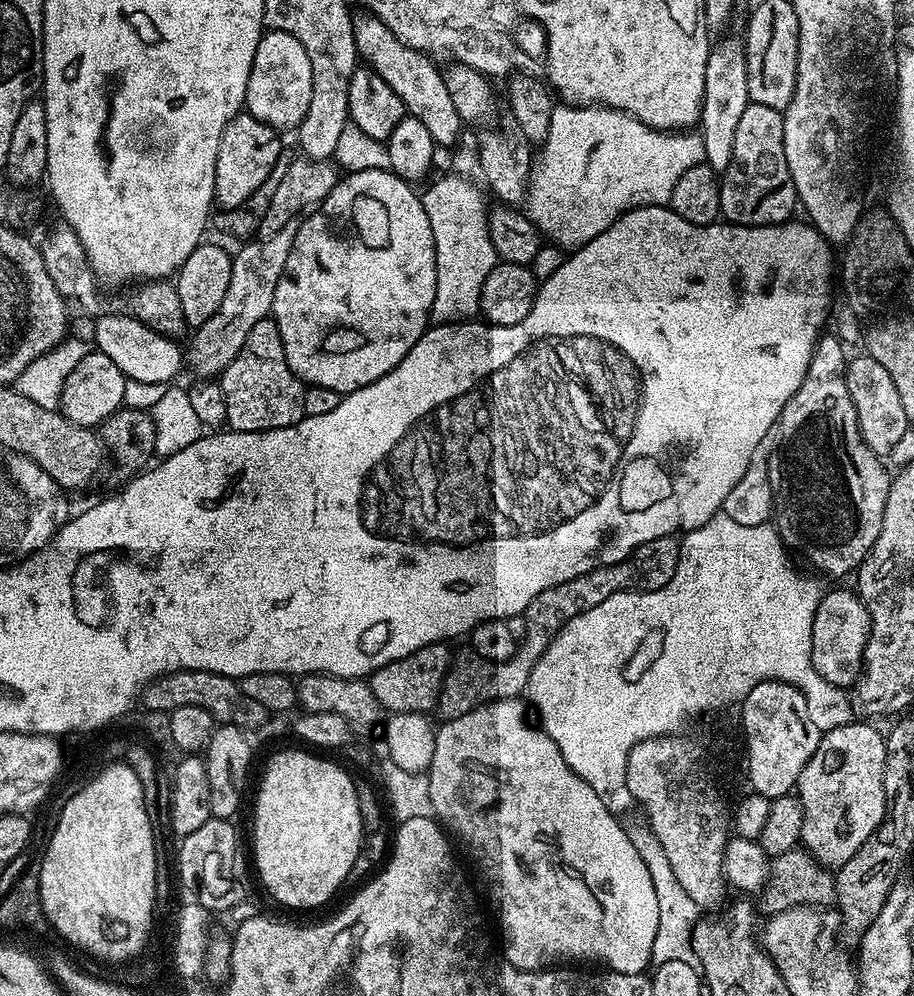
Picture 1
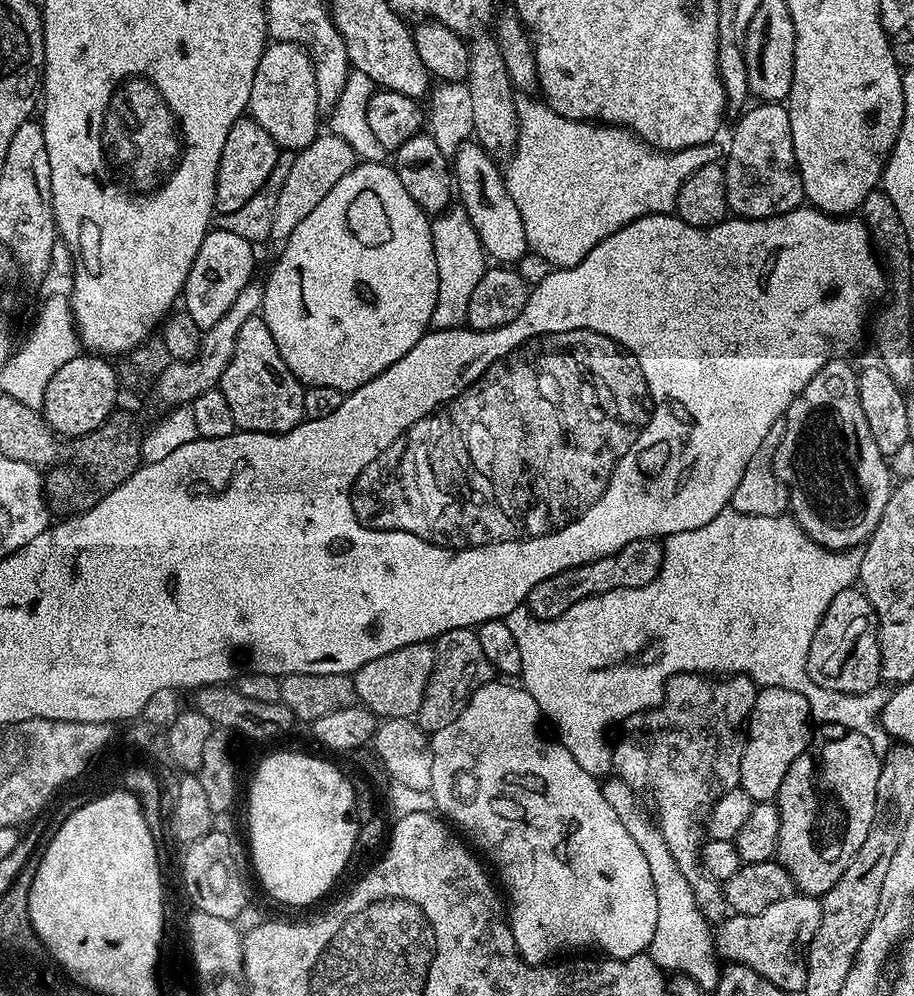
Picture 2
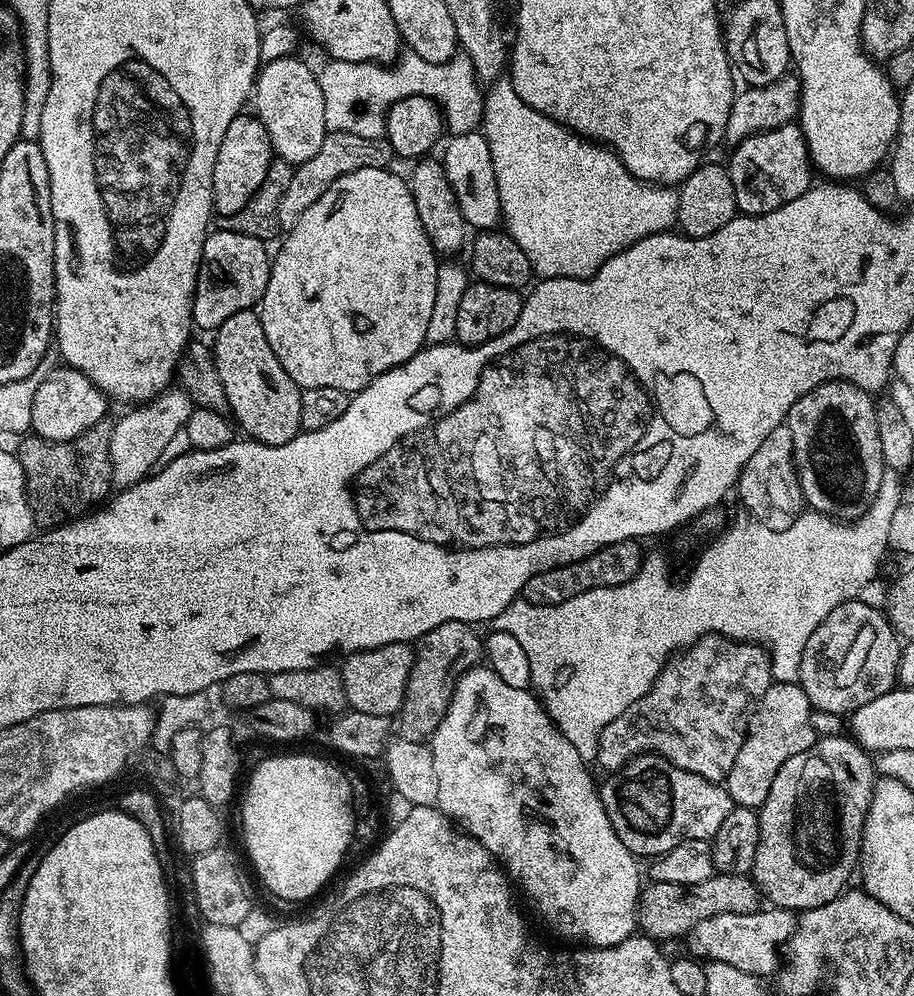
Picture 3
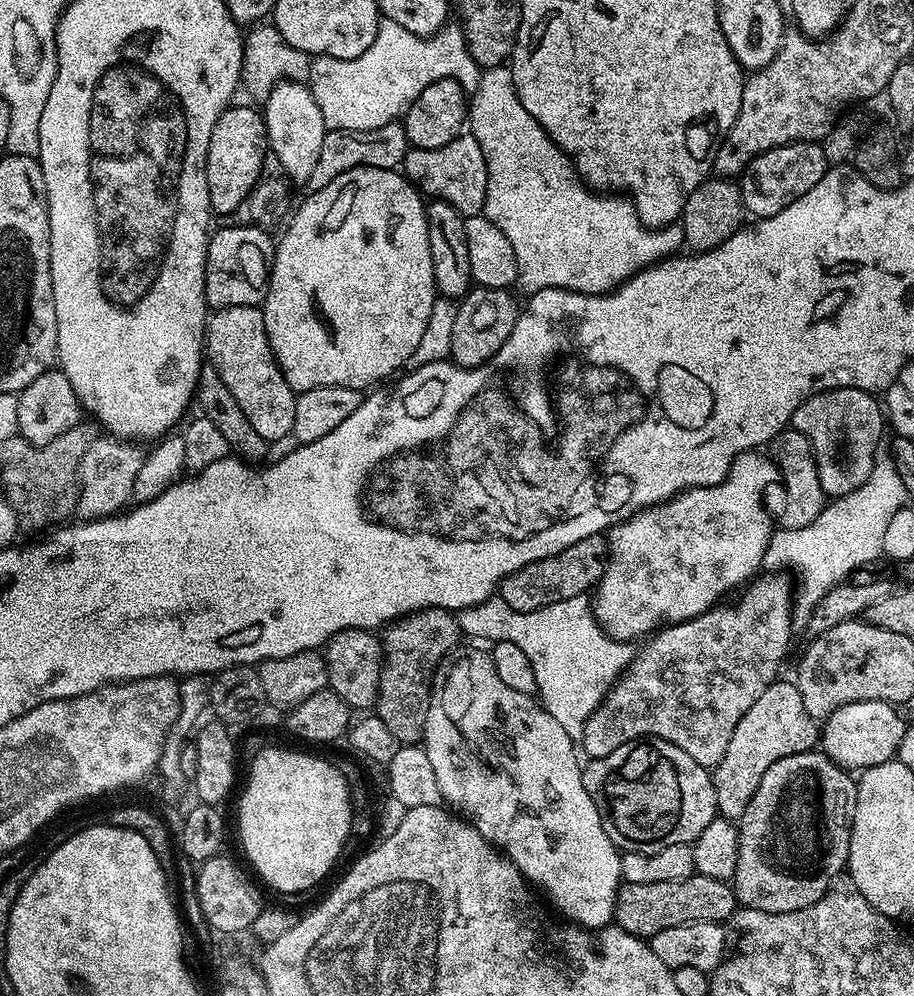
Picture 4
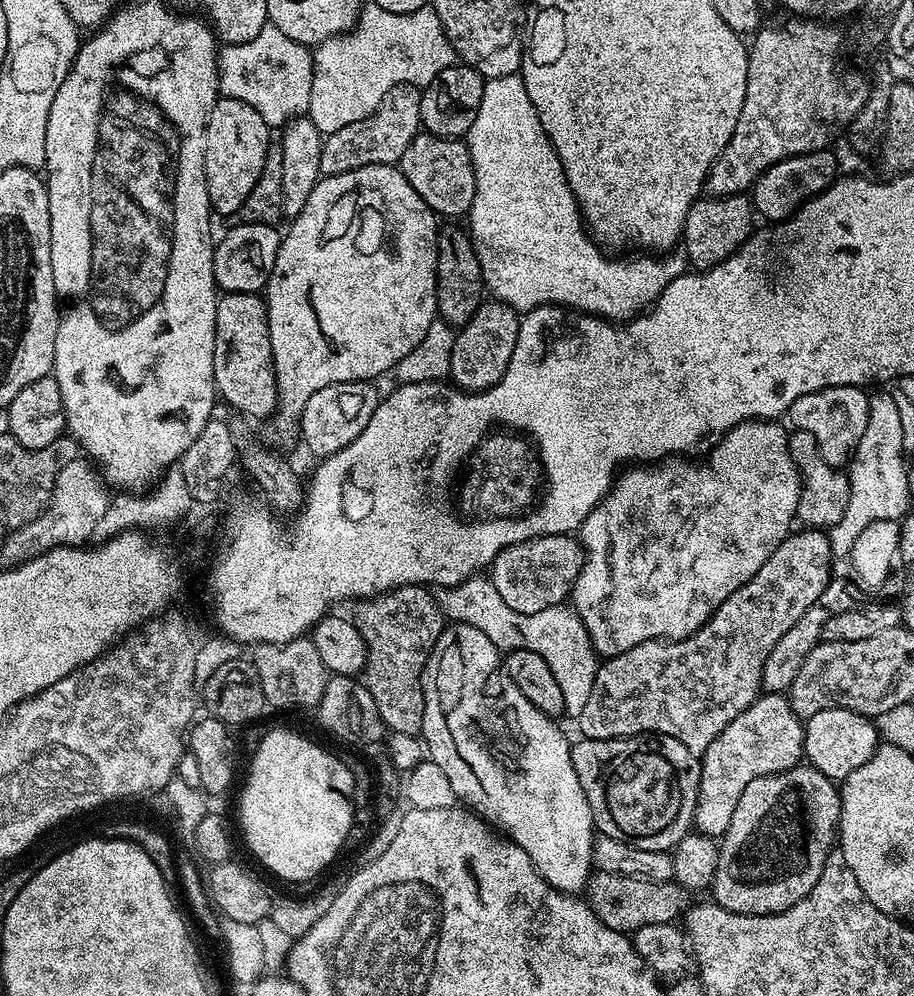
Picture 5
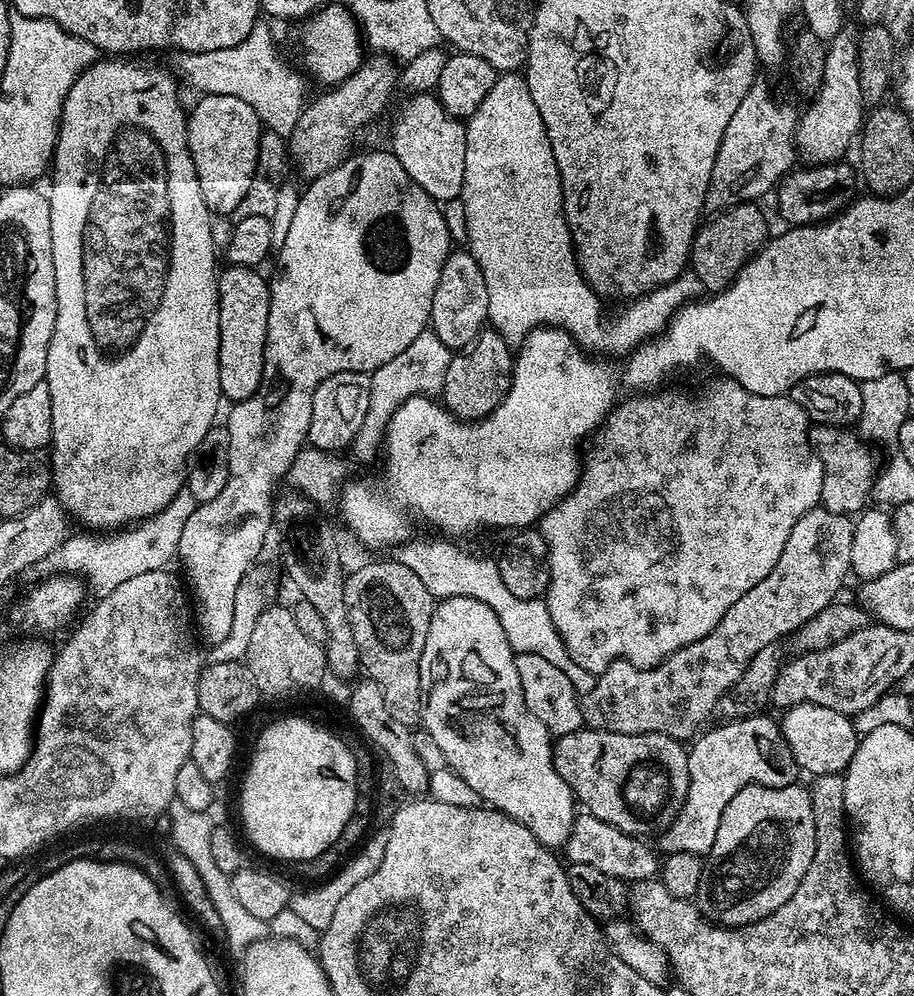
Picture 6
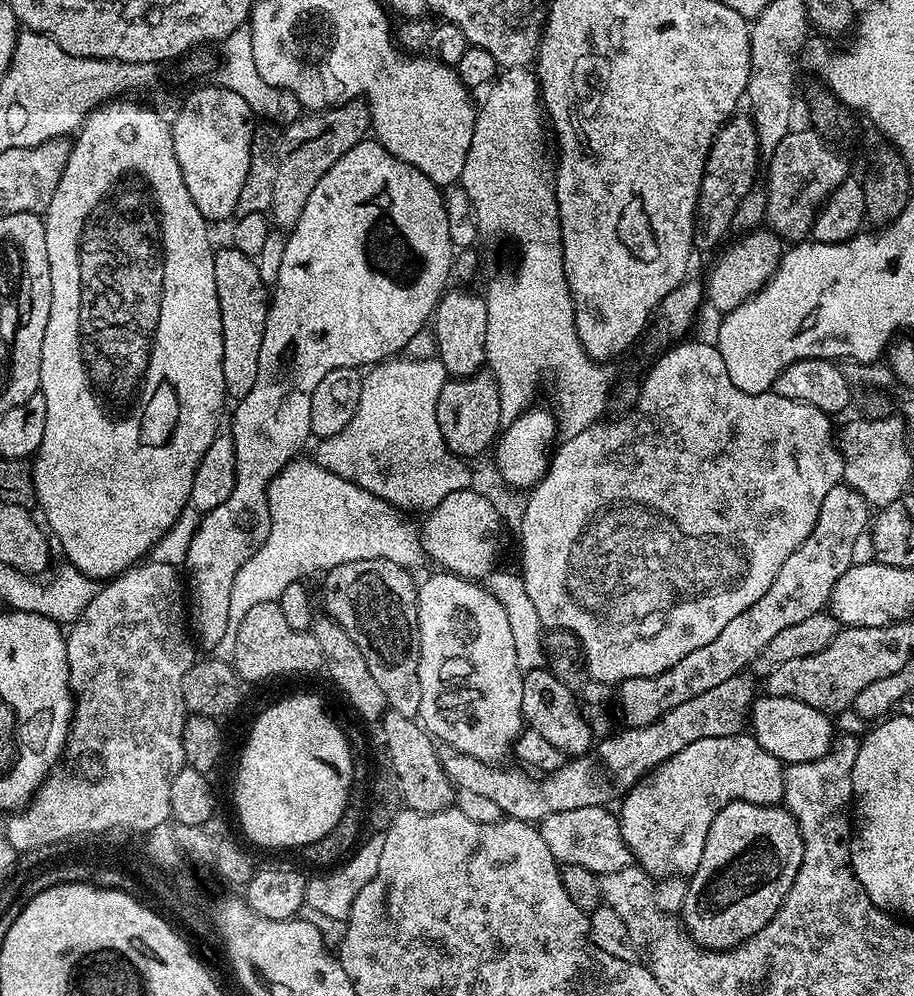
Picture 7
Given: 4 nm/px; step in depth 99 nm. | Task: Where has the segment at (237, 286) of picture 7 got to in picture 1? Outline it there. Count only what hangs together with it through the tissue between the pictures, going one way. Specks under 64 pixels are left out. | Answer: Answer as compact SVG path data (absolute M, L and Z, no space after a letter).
M271 318L259 320L250 329L246 342L242 342L242 350L238 350L234 362L230 362L230 366L226 366L226 370L220 373L218 383L226 398L227 427L233 432L265 432L285 428L297 424L305 417L303 408L305 385L290 370L286 362L286 350L282 346L282 334L278 334L276 321Z

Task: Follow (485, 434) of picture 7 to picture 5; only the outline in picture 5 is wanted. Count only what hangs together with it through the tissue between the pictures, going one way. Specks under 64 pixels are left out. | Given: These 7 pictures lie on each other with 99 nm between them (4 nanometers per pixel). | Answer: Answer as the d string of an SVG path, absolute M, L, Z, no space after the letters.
M488 298L480 303L478 310L474 310L472 317L456 332L454 354L450 354L451 383L460 391L471 393L484 392L490 386L497 384L502 374L506 372L506 366L510 364L510 354L514 354L514 342L518 342L521 319L521 313L515 308L495 298Z

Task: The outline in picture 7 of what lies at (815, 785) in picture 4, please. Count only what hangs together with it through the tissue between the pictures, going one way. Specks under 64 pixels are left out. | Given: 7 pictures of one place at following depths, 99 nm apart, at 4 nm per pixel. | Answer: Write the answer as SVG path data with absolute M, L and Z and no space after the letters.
M735 800L722 806L710 826L710 834L706 834L702 862L698 862L698 870L694 870L688 880L686 902L679 911L685 932L697 946L710 952L727 952L758 934L758 930L762 930L774 914L778 914L786 894L790 894L790 886L794 886L794 878L798 878L798 866L802 866L803 849L802 830L798 822L780 804Z

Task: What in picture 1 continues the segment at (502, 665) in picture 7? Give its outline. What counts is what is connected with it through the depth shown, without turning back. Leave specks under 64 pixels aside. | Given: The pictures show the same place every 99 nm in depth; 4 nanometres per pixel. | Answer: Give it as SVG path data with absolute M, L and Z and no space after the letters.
M520 698L495 700L470 710L470 714L462 714L462 718L441 723L436 728L434 758L426 773L430 786L432 816L445 829L453 828L464 839L464 848L468 851L469 858L476 863L476 868L488 887L488 896L496 907L496 920L504 931L502 956L510 966L523 972L539 972L572 962L568 960L597 960L600 963L597 965L614 972L641 974L645 971L644 967L652 964L651 951L658 931L658 903L650 873L631 841L629 829L624 829L616 821L619 819L604 805L602 798L598 798L598 794L590 790L590 786L586 786L586 782L582 782L582 778L578 778L578 774L574 774L570 766L566 766L566 758L562 758L554 741L539 727L531 728L528 725L523 703L525 701Z

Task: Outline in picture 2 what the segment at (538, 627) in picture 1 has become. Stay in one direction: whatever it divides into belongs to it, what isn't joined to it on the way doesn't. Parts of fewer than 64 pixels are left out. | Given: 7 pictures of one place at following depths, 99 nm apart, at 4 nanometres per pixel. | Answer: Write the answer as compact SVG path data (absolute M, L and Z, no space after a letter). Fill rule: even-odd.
M659 539L635 540L612 556L598 558L594 562L586 562L582 566L574 566L538 582L534 590L530 590L527 603L532 609L532 615L539 620L553 620L562 615L574 602L582 602L591 596L606 594L610 590L637 588L654 582L662 570L664 561L664 546ZM470 628L450 630L436 637L434 641L436 657L434 670L430 674L430 682L426 682L426 694L422 698L422 706L415 714L415 721L426 733L443 730L458 718L464 704L484 684L493 683L494 669L490 658L482 654L482 642L478 642L475 631Z

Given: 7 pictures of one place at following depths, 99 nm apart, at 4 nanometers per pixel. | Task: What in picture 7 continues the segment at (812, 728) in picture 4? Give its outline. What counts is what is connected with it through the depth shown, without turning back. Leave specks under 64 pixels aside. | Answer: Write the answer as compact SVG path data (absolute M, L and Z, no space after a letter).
M739 734L732 737L722 738L701 738L696 742L686 746L686 750L678 750L678 754L674 754L674 758L663 760L658 767L653 768L643 780L639 780L633 788L631 788L618 804L618 819L620 829L622 830L622 838L626 842L626 846L630 850L633 861L641 868L643 872L655 878L657 881L665 880L671 876L682 876L691 878L694 870L698 870L698 862L702 862L702 850L706 846L706 834L710 834L710 826L714 822L714 818L718 814L718 810L722 810L722 806L726 806L735 800L745 800L746 802L754 802L755 804L780 804L784 799L784 770L785 765L778 759L774 758L774 754L770 754L766 750L762 750L762 746L758 746L758 742L751 734Z

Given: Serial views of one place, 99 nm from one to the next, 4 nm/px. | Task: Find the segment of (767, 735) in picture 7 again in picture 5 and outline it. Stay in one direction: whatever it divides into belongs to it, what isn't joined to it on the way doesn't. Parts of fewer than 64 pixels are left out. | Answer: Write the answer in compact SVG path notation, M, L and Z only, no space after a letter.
M845 708L818 710L818 714L807 717L804 725L804 754L807 763L826 774L833 782L843 782L862 762L876 753L878 733L869 717L859 716Z

